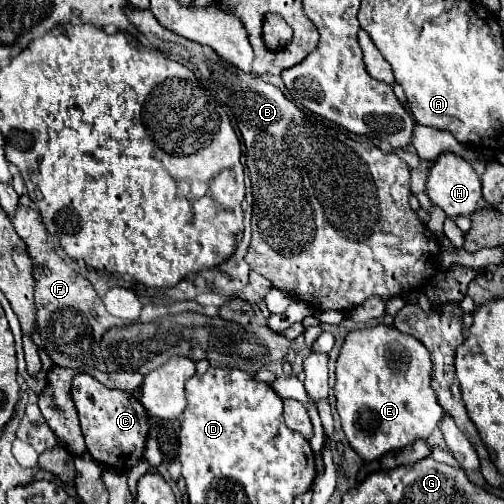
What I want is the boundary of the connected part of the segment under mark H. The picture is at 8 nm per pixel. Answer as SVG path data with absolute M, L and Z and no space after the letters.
M442 153L434 161L434 165L428 171L428 183L426 183L426 193L432 203L436 203L448 217L458 217L458 215L472 215L480 207L482 199L482 183L478 171L460 155L456 153Z

